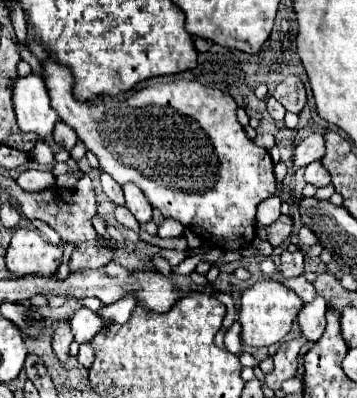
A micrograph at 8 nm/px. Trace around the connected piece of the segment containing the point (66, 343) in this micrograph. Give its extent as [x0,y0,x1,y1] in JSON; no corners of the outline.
[52,320,74,360]

